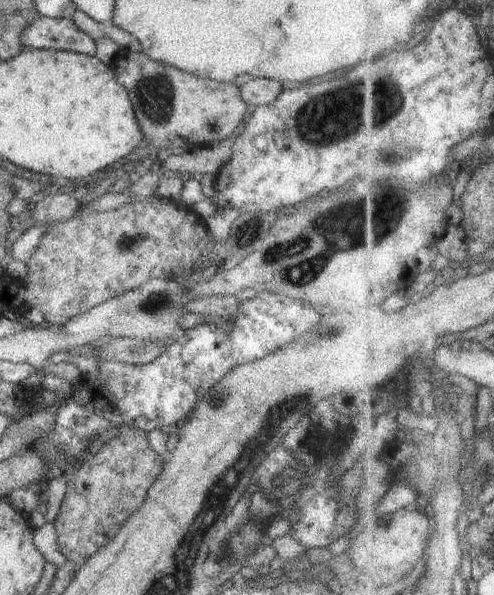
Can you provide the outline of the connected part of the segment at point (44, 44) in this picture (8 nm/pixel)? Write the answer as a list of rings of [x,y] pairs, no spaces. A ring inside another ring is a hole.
[[[41,16],[21,34],[25,48],[77,52],[96,57],[96,42],[77,28],[72,18]]]

